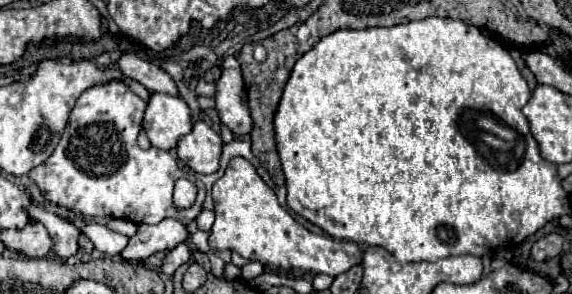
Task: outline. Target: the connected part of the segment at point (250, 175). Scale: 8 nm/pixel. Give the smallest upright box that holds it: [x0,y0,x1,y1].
[209,158,363,278]

